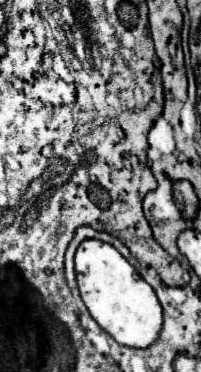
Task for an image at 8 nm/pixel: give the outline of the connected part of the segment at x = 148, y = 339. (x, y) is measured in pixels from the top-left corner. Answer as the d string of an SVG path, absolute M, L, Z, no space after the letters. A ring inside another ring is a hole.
M86 239L76 251L76 279L84 305L92 319L110 333L120 345L146 349L162 329L162 307L154 289L140 277L140 273L108 243Z

